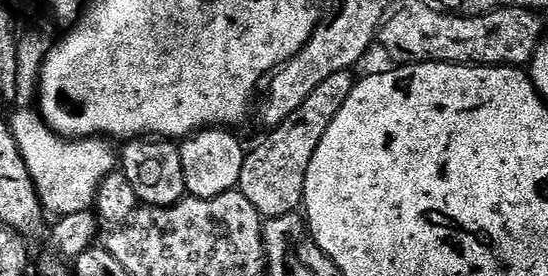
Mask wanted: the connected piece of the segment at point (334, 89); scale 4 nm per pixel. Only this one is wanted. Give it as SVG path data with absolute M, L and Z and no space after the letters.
M348 70L335 72L328 80L323 80L283 124L279 124L265 138L262 146L250 149L245 155L243 176L239 187L241 194L255 204L262 219L278 218L288 214L296 214L302 209L305 201L305 185L307 184L307 164L311 164L311 156L315 156L315 148L319 148L319 140L331 128L331 120L339 116L339 108L347 104L347 96L351 96L355 85L354 75Z

